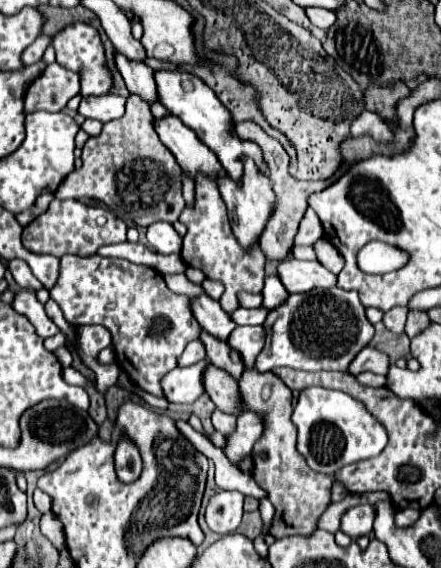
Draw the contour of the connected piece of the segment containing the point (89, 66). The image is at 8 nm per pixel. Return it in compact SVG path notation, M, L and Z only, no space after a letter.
M73 23L69 27L65 27L61 33L57 33L55 37L47 37L47 35L41 35L31 47L27 47L23 51L23 65L31 65L35 61L39 61L39 57L43 57L43 51L47 45L55 47L57 51L57 63L67 67L67 69L73 69L73 71L79 71L81 73L81 97L87 97L87 95L105 95L109 89L111 89L111 73L105 65L105 53L103 53L103 43L99 39L99 33L87 25L87 23Z

